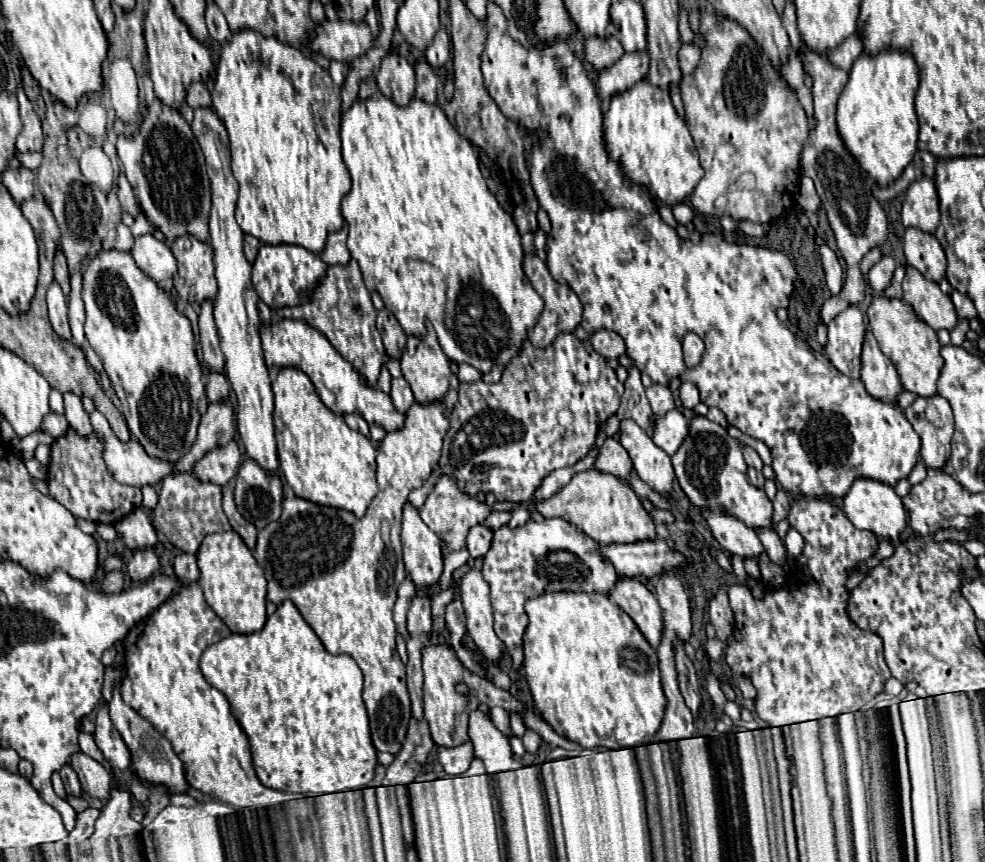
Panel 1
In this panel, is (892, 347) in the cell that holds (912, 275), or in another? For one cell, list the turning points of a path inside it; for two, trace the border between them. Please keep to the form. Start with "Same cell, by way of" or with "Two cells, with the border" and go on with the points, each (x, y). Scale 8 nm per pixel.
Two cells, with the border (901, 299), (912, 308), (919, 321), (925, 322), (932, 330), (937, 331)

